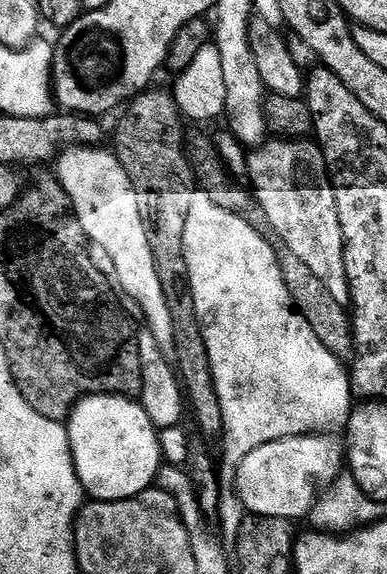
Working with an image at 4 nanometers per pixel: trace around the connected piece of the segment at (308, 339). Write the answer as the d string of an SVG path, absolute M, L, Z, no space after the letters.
M197 190L194 194L194 203L190 206L190 218L186 218L186 238L184 239L184 257L188 267L188 287L194 298L194 310L196 311L196 321L200 323L200 329L206 342L206 350L210 358L212 367L212 381L218 394L218 402L222 406L222 418L224 419L224 431L222 441L224 440L224 460L231 466L239 466L246 458L246 454L253 452L258 446L269 444L275 440L285 440L291 436L307 436L309 434L320 434L331 424L336 424L349 415L350 409L354 404L354 393L349 373L345 365L338 357L328 350L310 330L306 318L292 302L290 290L286 288L284 275L280 269L280 257L277 249L271 248L264 241L265 233L254 225L243 220L238 214L231 212L217 204L215 199L207 191Z

